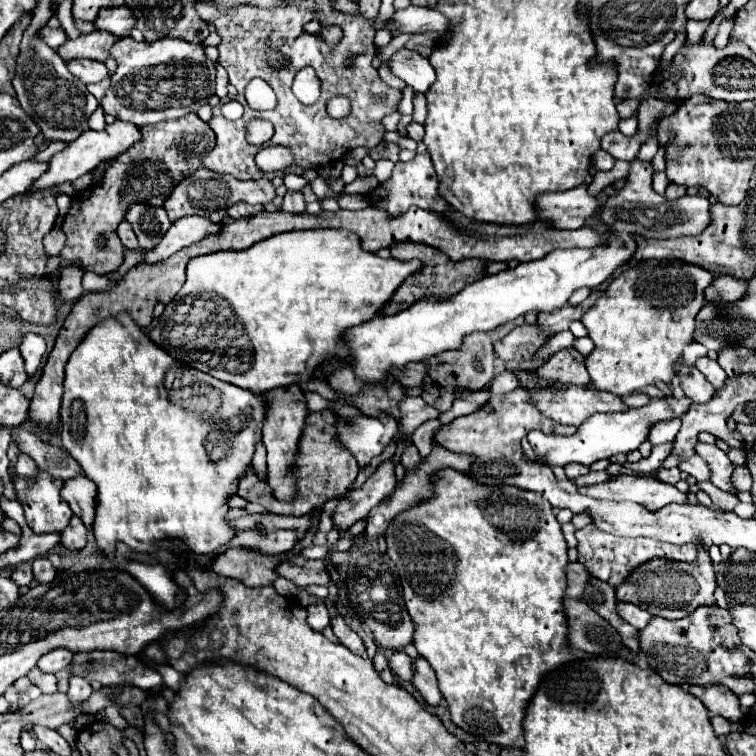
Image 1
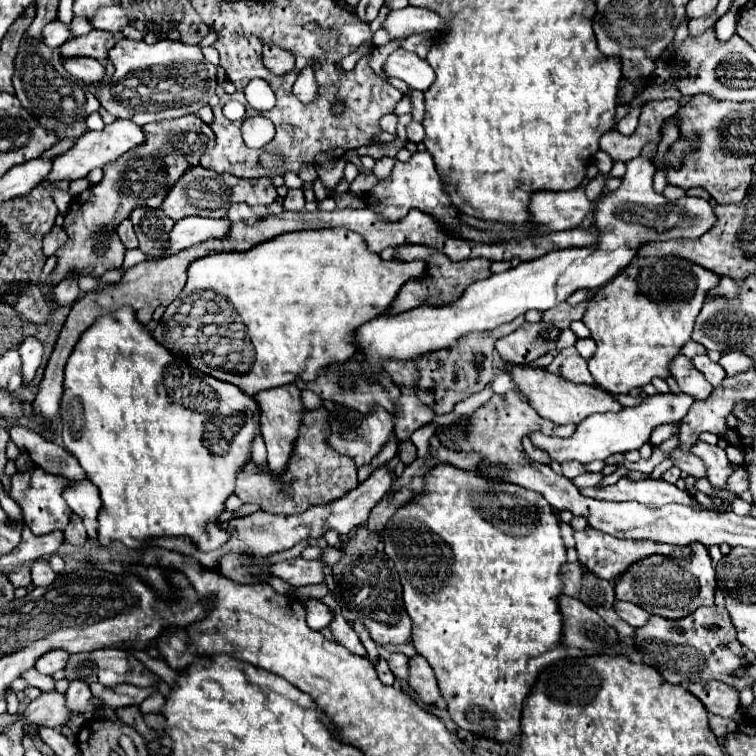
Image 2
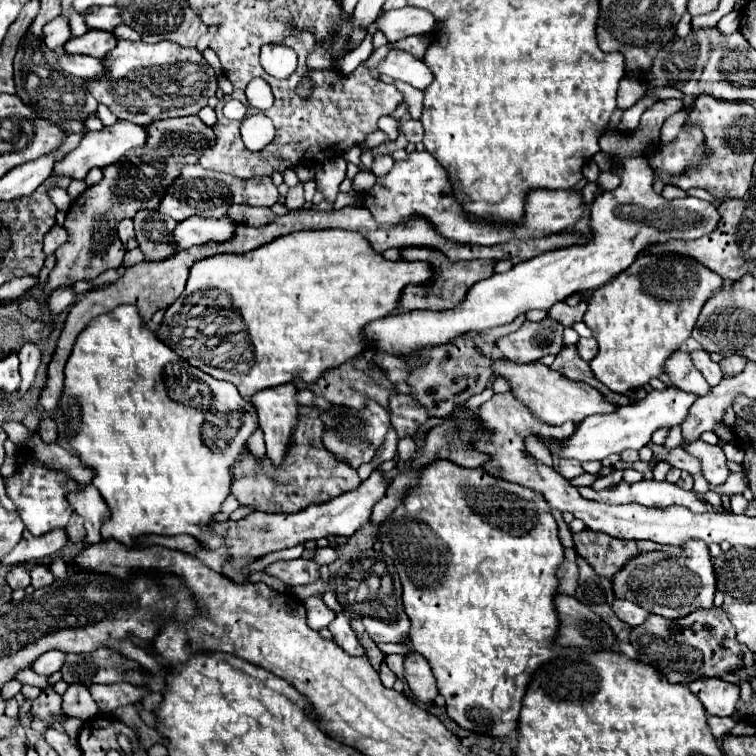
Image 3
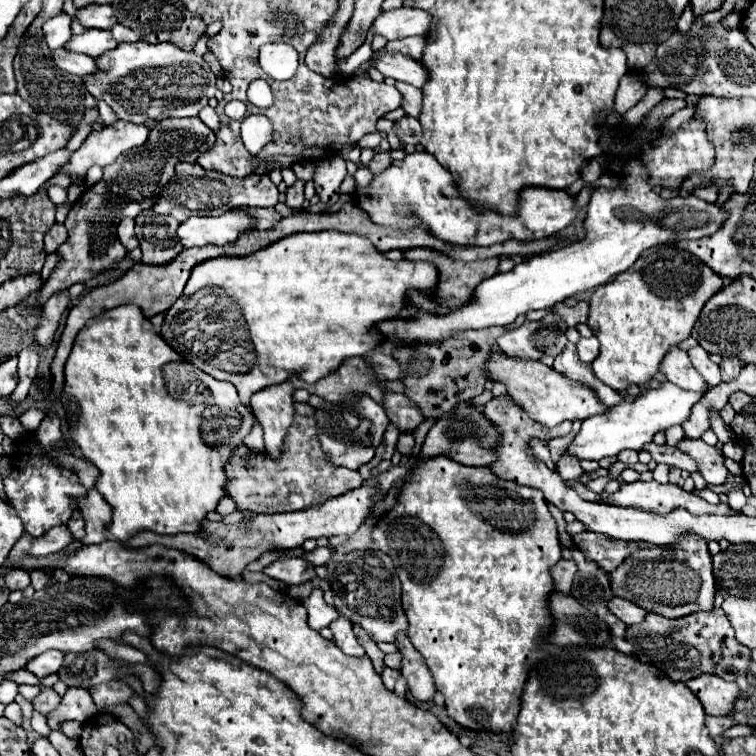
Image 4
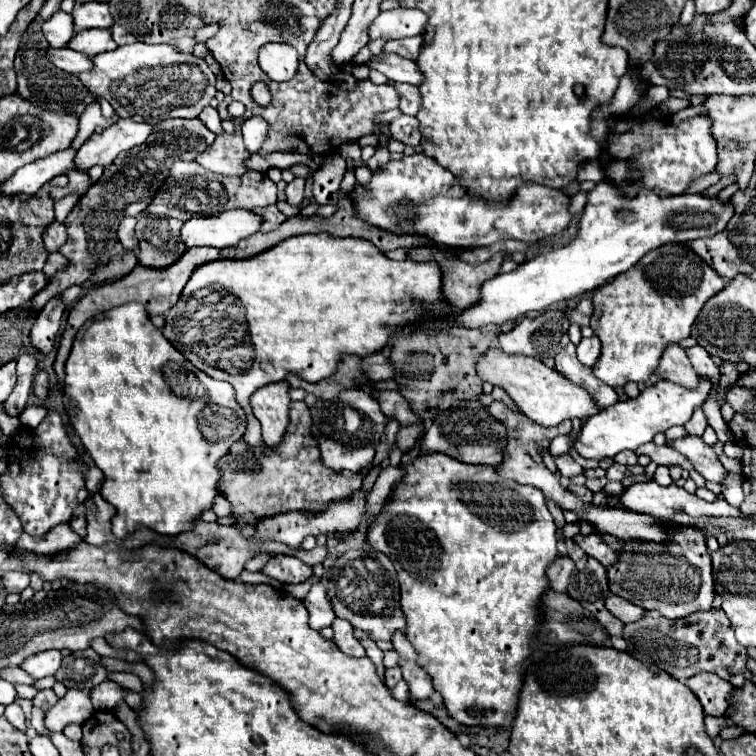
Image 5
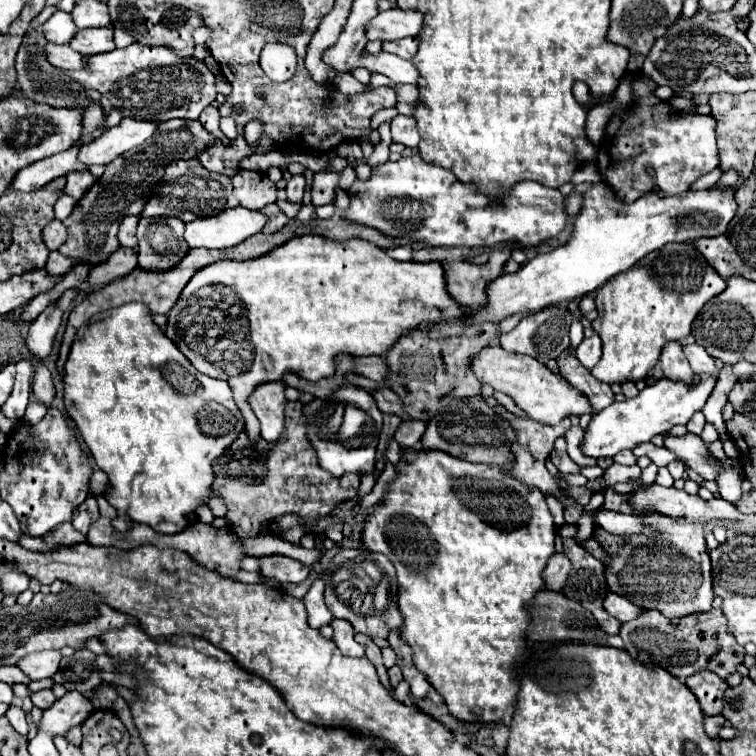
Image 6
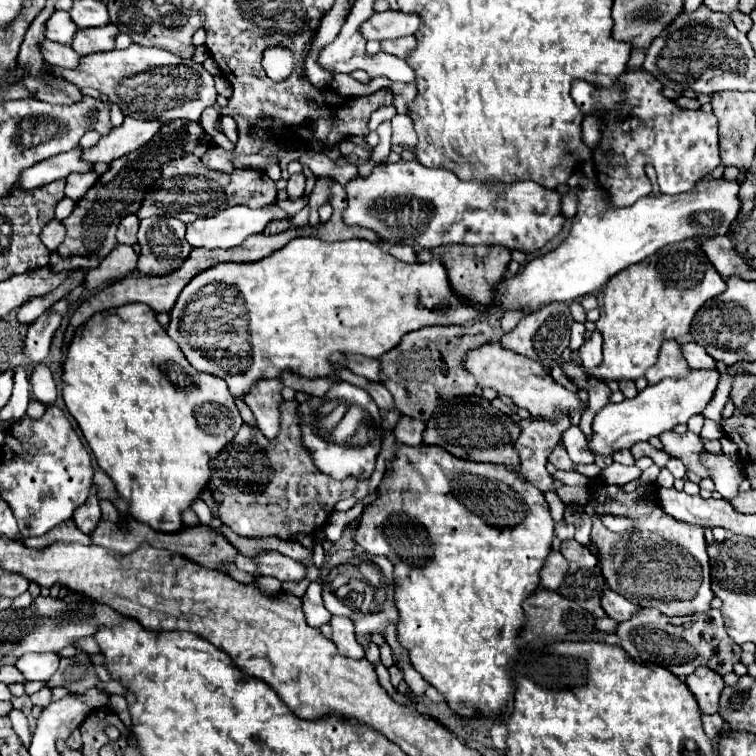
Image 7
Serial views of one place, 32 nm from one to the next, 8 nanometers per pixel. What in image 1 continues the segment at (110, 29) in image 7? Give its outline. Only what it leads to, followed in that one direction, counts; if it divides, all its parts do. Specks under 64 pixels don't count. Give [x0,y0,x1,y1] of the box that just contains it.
[56,30,116,62]

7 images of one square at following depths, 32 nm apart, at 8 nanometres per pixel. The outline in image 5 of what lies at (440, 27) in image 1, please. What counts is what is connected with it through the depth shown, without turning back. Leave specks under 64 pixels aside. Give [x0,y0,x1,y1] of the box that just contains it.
[370,8,428,40]

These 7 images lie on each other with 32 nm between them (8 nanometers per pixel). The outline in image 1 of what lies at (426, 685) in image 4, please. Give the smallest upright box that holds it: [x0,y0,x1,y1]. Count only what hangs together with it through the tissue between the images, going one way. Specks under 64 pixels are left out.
[412,658,444,706]

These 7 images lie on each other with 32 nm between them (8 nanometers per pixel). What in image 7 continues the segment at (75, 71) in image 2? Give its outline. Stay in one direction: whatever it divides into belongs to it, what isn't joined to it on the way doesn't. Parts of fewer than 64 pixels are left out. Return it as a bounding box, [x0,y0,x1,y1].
[42,40,80,68]

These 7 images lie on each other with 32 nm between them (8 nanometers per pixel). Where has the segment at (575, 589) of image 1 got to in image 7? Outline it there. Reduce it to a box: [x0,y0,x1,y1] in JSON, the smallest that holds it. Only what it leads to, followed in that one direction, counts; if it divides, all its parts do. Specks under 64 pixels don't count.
[540,552,568,590]

